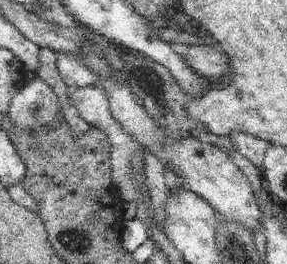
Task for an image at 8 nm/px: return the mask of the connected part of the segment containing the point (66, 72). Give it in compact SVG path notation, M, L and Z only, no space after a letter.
M65 52L56 54L56 67L61 74L63 82L73 88L95 86L98 81L97 74L83 64L79 57L70 56Z

